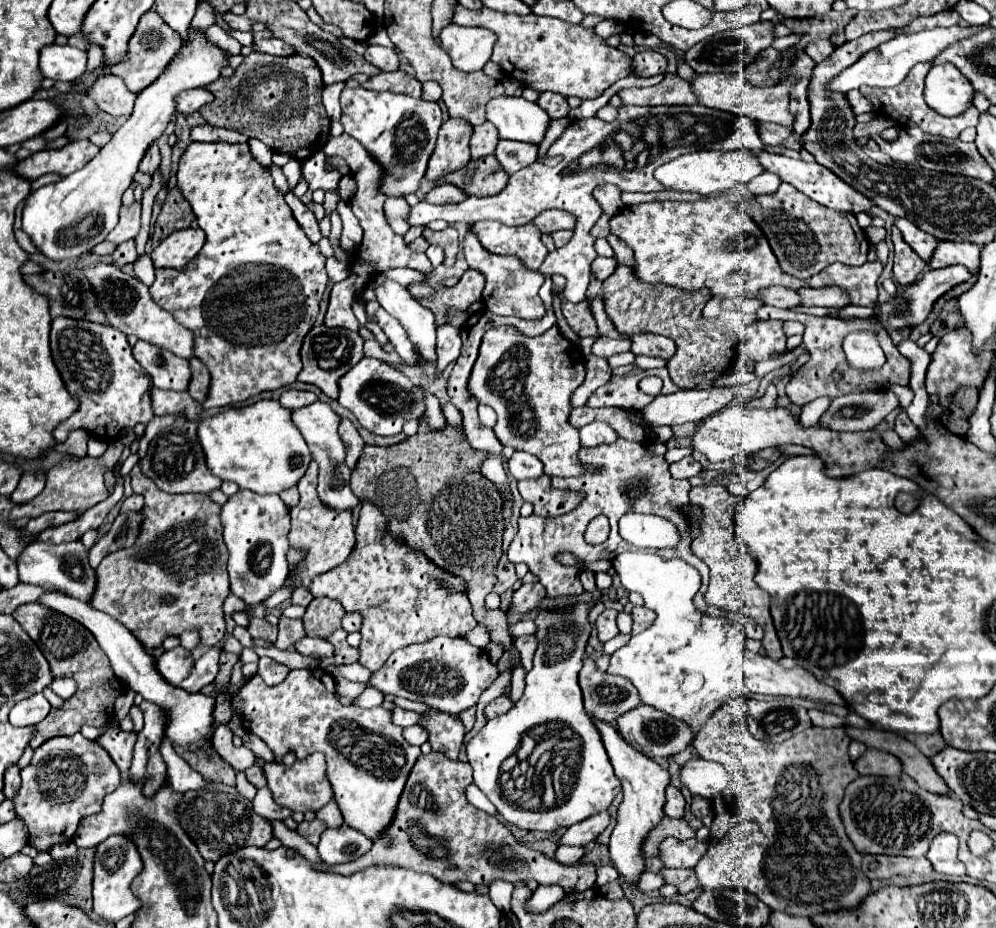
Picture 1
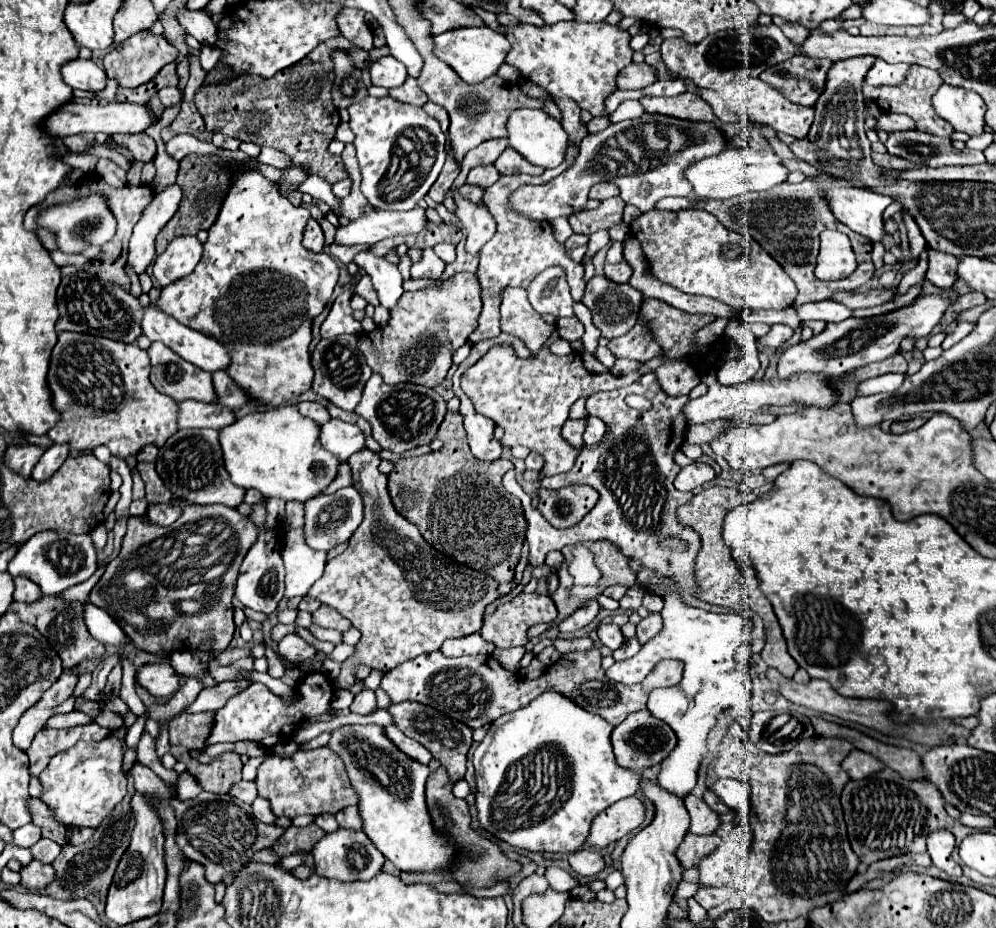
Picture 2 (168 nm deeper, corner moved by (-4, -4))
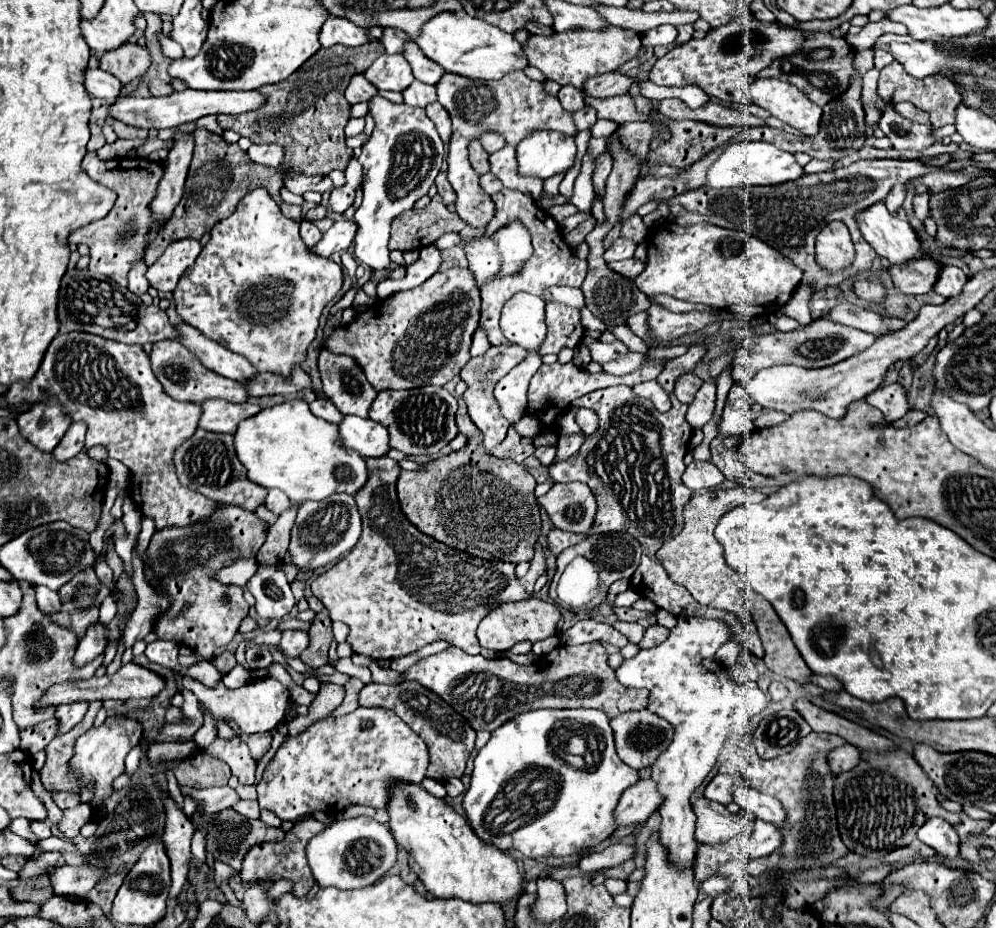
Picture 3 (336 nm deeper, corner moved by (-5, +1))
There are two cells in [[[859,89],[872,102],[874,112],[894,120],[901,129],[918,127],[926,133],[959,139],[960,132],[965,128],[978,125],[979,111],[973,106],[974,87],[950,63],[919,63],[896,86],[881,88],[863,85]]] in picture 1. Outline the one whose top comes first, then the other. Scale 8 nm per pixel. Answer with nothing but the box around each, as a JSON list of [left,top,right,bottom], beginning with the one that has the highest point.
[[859,63,979,139],[925,64,974,117]]

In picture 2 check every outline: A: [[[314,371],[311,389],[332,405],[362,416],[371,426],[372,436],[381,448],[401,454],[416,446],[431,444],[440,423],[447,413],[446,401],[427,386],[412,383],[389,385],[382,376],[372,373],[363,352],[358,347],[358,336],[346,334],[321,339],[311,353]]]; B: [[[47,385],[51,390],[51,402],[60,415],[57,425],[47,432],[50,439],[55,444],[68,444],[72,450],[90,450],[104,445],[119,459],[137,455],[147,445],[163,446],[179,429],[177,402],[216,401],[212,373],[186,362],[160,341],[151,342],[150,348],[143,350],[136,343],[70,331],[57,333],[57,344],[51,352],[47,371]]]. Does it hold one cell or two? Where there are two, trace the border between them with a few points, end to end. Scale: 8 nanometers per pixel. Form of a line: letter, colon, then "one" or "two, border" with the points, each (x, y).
A: two, border (372, 373), (365, 381), (361, 389), (360, 399), (353, 408), (353, 411)
B: two, border (147, 350), (150, 362), (149, 381), (161, 393), (165, 393), (176, 403)

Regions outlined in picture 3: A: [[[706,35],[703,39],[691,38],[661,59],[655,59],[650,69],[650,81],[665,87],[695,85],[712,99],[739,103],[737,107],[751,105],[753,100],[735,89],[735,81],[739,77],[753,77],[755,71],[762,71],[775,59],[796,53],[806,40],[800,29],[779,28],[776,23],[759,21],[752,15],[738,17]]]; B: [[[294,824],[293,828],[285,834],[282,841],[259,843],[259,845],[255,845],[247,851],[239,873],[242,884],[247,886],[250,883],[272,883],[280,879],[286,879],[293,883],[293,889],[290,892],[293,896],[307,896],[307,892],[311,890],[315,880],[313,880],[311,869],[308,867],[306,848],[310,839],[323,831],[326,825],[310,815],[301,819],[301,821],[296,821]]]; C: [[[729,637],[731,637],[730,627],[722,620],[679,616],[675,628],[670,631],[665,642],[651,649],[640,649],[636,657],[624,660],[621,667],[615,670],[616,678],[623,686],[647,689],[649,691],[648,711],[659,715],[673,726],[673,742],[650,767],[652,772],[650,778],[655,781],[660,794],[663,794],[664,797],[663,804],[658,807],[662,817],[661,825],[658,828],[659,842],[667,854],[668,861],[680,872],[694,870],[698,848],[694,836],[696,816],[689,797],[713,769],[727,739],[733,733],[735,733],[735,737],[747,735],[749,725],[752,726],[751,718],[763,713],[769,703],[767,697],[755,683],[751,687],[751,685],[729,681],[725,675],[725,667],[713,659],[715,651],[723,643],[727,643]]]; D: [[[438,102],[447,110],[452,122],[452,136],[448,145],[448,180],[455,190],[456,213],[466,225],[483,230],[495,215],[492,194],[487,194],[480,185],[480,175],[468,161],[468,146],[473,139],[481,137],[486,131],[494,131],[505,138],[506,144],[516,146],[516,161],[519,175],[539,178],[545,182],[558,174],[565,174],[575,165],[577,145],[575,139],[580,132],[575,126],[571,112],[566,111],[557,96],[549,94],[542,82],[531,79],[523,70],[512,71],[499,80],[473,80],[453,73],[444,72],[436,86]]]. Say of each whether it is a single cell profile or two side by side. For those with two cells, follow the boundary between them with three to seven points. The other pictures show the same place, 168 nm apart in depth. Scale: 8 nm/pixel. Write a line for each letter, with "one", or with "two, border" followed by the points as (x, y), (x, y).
A: one
B: one
C: one
D: two, border (573, 137), (556, 130), (536, 130), (523, 138), (516, 146)

